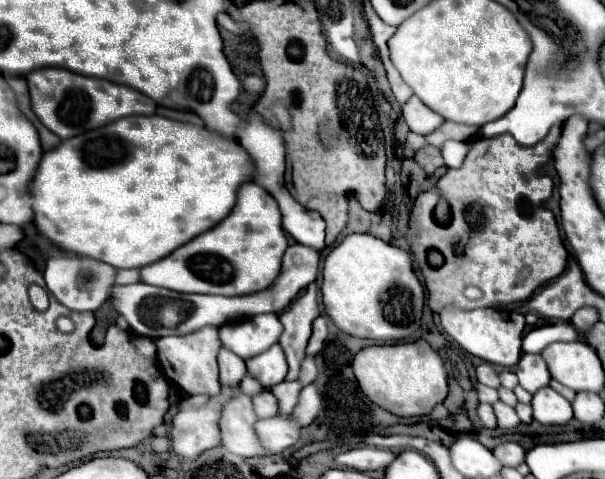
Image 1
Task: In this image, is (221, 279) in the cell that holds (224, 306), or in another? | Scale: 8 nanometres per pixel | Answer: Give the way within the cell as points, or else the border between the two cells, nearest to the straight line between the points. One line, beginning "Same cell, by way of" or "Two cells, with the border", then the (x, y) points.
Two cells, with the border (168, 289), (177, 290), (178, 293), (233, 297), (263, 291), (276, 280), (276, 277)

